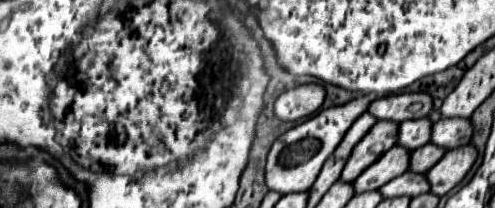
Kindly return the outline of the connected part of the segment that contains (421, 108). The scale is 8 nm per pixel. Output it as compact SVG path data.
M407 92L407 94L393 94L385 98L377 98L371 102L369 112L377 120L415 120L425 118L433 108L433 98L425 92Z

